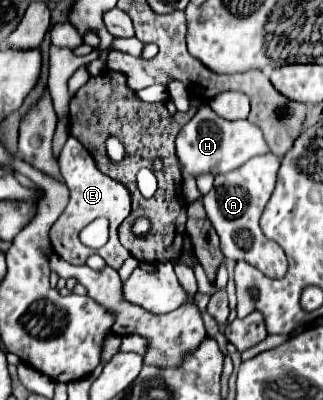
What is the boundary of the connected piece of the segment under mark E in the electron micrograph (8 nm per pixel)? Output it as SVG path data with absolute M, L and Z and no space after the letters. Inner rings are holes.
M69 135L61 155L59 155L59 169L61 169L61 175L65 179L65 185L69 187L71 191L71 199L69 199L69 205L67 209L61 213L61 217L55 221L55 225L51 227L51 245L53 245L53 251L73 263L73 265L85 265L87 257L89 255L101 255L109 267L113 269L119 269L123 265L125 259L129 259L129 251L119 243L119 237L117 237L117 227L123 223L123 219L131 213L131 197L129 197L129 191L125 189L125 185L121 185L119 181L115 179L109 179L107 175L103 175L93 157L89 155L89 151L85 151L85 147L79 143L79 139L73 139L73 135ZM97 217L107 217L109 219L109 227L111 227L111 235L109 235L109 241L101 247L101 249L91 249L91 247L85 247L81 241L79 241L79 233L83 227L87 227L91 221L95 221Z

